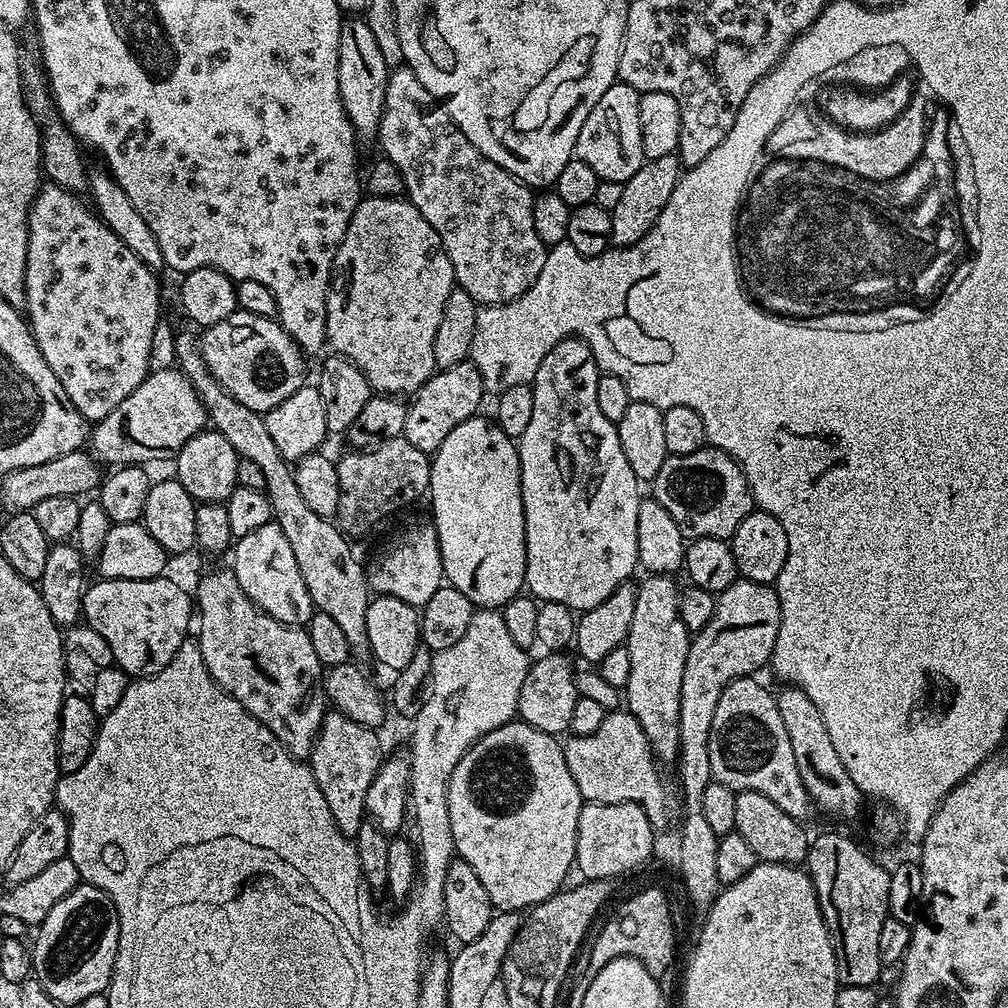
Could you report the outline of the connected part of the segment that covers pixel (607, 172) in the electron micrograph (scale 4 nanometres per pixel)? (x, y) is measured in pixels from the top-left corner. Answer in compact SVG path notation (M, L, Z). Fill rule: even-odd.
M617 82L594 102L594 110L586 114L586 122L582 122L582 130L578 130L578 142L574 153L575 159L586 162L590 170L600 180L625 184L644 165L642 150L642 126L638 123L638 102L642 93L634 90L634 86Z

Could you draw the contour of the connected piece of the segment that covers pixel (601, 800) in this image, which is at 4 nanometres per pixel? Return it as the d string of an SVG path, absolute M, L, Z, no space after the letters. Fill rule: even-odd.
M627 710L609 711L604 717L602 726L594 734L585 736L569 735L563 741L564 757L566 766L570 766L570 775L574 777L574 782L582 797L589 804L617 804L618 802L634 802L646 810L646 818L652 824L653 829L664 828L672 819L678 816L678 800L668 793L668 788L664 785L664 780L660 777L658 761L652 755L650 742L646 742L646 734L642 734L642 726L638 726L638 718L630 714Z

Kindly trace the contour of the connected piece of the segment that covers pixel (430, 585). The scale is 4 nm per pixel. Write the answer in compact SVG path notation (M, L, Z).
M425 522L421 528L408 528L385 552L380 552L367 565L368 586L373 593L381 596L393 596L406 602L412 608L423 609L436 591L442 587L444 567L440 543L436 537L436 529Z

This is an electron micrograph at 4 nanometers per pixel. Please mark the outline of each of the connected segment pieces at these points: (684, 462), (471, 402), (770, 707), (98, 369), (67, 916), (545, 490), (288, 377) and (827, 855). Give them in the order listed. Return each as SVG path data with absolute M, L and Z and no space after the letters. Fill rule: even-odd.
M705 446L694 450L694 454L667 456L662 470L650 482L651 499L666 506L670 518L678 522L678 530L686 538L718 538L731 541L742 518L754 511L752 491L736 465L736 460L720 448Z
M471 359L458 362L458 366L450 366L433 372L429 380L414 394L416 400L407 405L408 413L404 423L404 436L411 444L418 446L418 450L434 454L438 446L454 430L454 426L461 425L471 416L481 411L480 403L486 399L482 374L473 366Z
M752 676L730 681L722 690L722 698L718 698L718 710L714 710L714 722L710 726L710 770L715 783L725 784L735 793L754 790L758 794L766 794L766 798L786 810L790 818L804 822L814 812L813 802L798 774L798 762L794 762L790 734L786 734L786 726L782 726L782 714L778 714L776 697Z
M51 182L45 183L36 193L36 197L32 199L32 208L28 211L28 249L26 250L26 278L24 279L26 298L23 311L26 313L28 326L34 334L34 342L38 350L42 350L42 358L46 358L46 366L54 370L54 378L62 382L62 390L66 390L66 398L70 398L78 414L82 414L85 420L95 422L106 418L106 414L119 408L121 402L130 398L130 394L134 394L134 390L138 390L140 383L148 377L150 341L154 339L154 326L158 326L158 322L162 319L162 312L160 312L160 284L156 281L157 273L147 268L142 258L133 254L130 246L126 246L126 242L122 242L122 238L118 238L114 230L107 228L95 211L84 203L81 197L75 196L73 192L62 190Z
M81 883L35 929L36 945L31 945L34 978L61 1006L74 1006L90 994L107 993L118 954L118 914L110 898L100 888Z
M569 338L558 342L542 358L542 366L534 374L531 390L534 394L534 411L530 422L526 425L526 434L518 437L520 450L520 481L522 482L522 502L524 503L524 521L526 522L526 574L524 582L527 591L537 601L562 602L562 606L572 609L577 614L589 612L594 606L606 602L620 584L629 579L632 571L637 571L638 558L638 506L642 499L641 481L637 480L634 470L630 470L630 462L626 462L626 454L622 454L622 442L618 442L616 425L598 410L598 378L602 375L600 367L596 365L594 354L590 346L579 338Z
M238 310L228 320L203 329L202 335L198 343L208 372L242 406L263 414L290 398L294 390L305 387L305 353L286 334L279 320Z
M824 832L808 845L806 871L812 880L822 918L836 951L841 985L873 986L882 965L878 958L878 938L888 915L889 869L871 860L854 841L840 832Z

